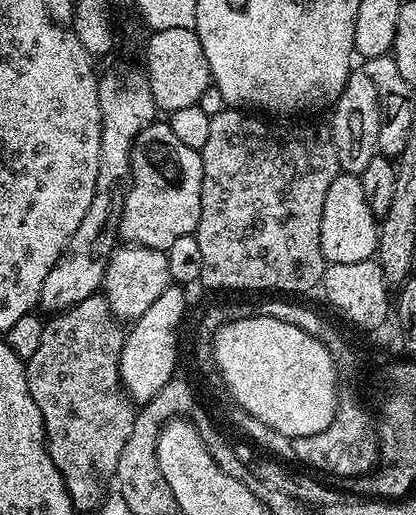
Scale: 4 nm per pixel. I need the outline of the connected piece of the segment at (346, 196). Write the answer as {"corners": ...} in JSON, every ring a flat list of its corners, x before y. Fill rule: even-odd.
{"corners":[[338,173,328,184,328,192,324,196,324,216,320,220,320,248,327,263,356,264,356,260,374,258,378,252,378,227,379,219,374,216,372,208,368,206,364,189,361,188,359,175]]}

